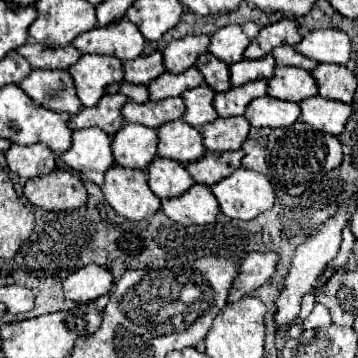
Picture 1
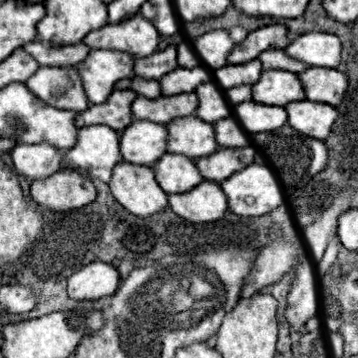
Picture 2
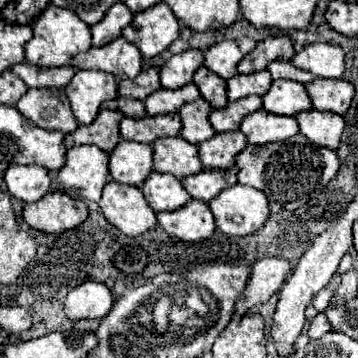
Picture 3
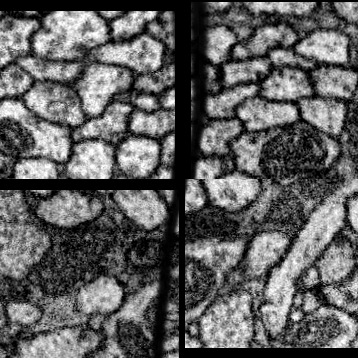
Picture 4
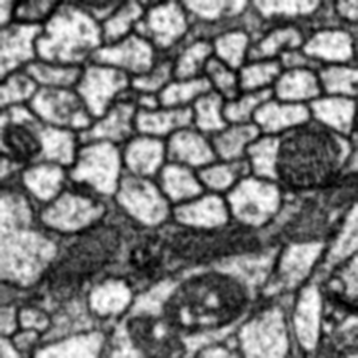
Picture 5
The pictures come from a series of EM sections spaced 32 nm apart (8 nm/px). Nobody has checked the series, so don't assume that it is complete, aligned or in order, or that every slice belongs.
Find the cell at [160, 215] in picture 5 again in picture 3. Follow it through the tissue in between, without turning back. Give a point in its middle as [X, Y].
[126, 207]

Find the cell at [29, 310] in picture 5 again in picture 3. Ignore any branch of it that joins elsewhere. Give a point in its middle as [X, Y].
[14, 319]

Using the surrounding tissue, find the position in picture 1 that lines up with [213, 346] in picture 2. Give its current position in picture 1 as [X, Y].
[204, 349]

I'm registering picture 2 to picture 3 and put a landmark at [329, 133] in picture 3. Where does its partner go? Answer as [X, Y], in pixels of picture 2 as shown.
[319, 123]

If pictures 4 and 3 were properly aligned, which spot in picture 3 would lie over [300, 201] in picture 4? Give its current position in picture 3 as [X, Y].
[307, 225]

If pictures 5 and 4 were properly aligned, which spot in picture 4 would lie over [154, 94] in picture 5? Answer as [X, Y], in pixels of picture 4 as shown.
[155, 95]

